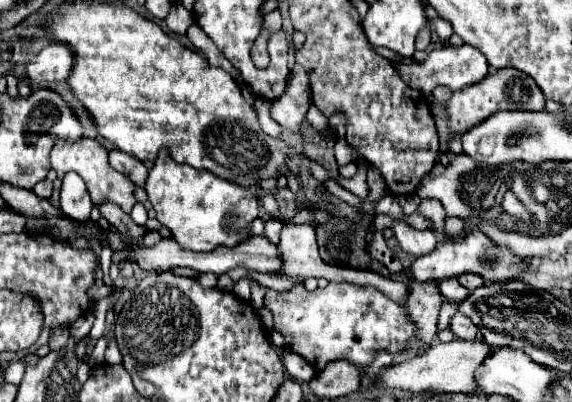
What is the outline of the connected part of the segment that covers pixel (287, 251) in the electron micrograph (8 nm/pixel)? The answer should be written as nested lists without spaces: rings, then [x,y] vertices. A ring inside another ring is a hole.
[[[288,221],[287,225],[284,225],[282,229],[282,235],[280,235],[280,243],[278,243],[278,251],[282,253],[282,261],[286,263],[284,265],[284,273],[274,273],[274,277],[298,277],[298,279],[308,279],[308,277],[324,277],[328,281],[348,281],[348,283],[354,283],[354,285],[370,285],[370,287],[376,287],[378,291],[382,291],[386,297],[394,299],[396,303],[400,305],[406,305],[406,297],[408,297],[408,285],[402,283],[402,281],[396,281],[396,279],[386,279],[378,273],[372,273],[372,271],[364,271],[364,269],[346,269],[346,267],[336,267],[336,265],[328,265],[320,259],[320,255],[316,253],[316,235],[314,235],[314,229],[310,225],[296,225],[292,221]]]

